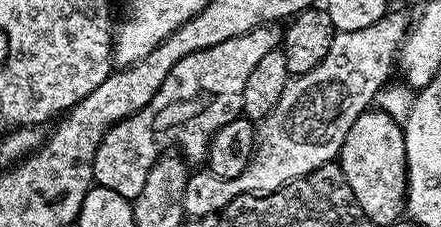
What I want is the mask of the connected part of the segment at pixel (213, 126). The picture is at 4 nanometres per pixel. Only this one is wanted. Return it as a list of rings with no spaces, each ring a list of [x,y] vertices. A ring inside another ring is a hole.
[[[280,26],[250,27],[247,33],[232,35],[227,41],[219,41],[219,45],[180,59],[148,105],[119,121],[105,134],[95,153],[92,182],[132,201],[143,193],[147,173],[170,149],[176,148],[190,164],[204,164],[211,137],[243,112],[243,89],[247,77],[251,77],[251,69],[267,53],[278,50],[282,39]]]

